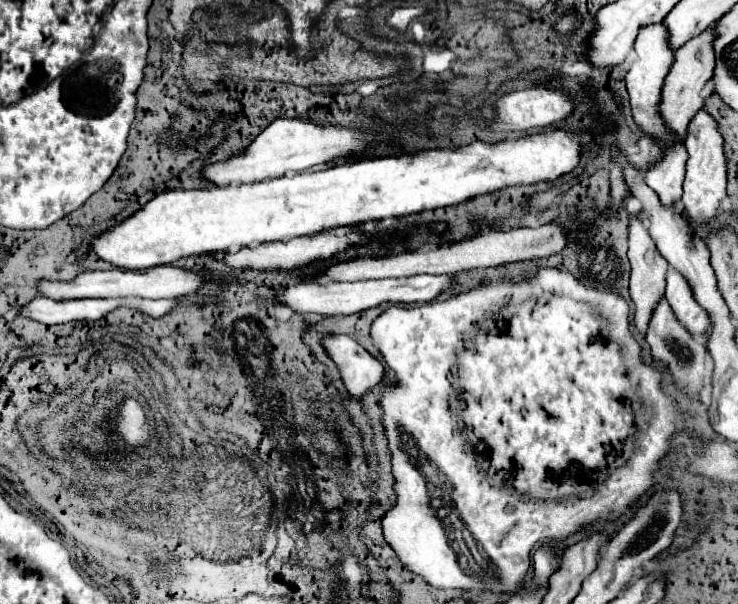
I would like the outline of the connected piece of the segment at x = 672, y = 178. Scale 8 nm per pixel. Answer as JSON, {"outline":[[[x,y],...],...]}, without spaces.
{"outline":[[[672,144],[666,148],[666,156],[644,174],[644,182],[658,194],[662,206],[678,206],[682,202],[680,194],[684,180],[684,160],[684,144]]]}

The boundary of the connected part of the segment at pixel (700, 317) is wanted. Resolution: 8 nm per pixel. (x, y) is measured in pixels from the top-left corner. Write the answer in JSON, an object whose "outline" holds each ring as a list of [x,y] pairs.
{"outline":[[[672,266],[668,268],[666,274],[666,300],[674,310],[674,318],[678,318],[678,322],[682,322],[682,326],[686,326],[686,330],[690,330],[694,338],[700,338],[708,330],[710,326],[708,312],[700,308],[686,280]]]}

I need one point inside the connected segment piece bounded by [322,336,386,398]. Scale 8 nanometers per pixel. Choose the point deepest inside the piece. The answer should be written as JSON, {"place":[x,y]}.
{"place":[360,370]}

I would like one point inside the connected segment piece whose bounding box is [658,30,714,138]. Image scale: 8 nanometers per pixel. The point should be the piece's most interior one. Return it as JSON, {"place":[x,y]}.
{"place":[693,63]}

